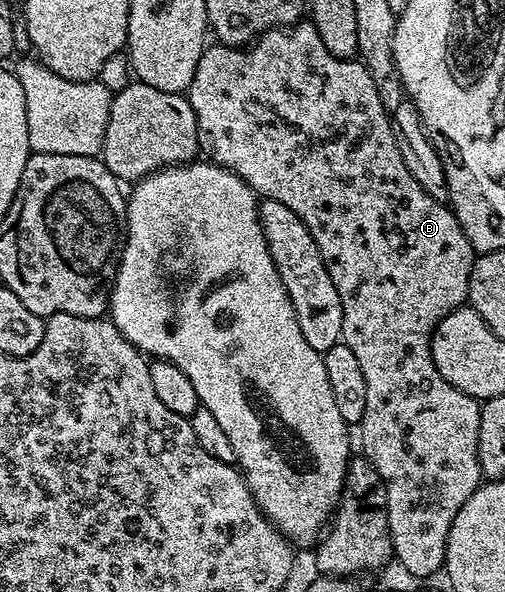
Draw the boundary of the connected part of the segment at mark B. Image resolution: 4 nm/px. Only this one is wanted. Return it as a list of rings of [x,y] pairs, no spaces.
[[[300,22],[286,28],[270,28],[258,40],[247,46],[232,46],[218,42],[204,47],[201,58],[197,62],[197,70],[193,74],[193,82],[186,90],[187,101],[193,106],[193,114],[197,118],[199,146],[204,153],[211,152],[210,159],[237,174],[255,192],[256,197],[263,200],[276,200],[281,206],[289,206],[301,222],[313,234],[313,242],[317,242],[317,250],[321,250],[321,258],[325,262],[325,270],[329,270],[329,278],[333,278],[333,286],[337,286],[337,294],[341,298],[341,314],[343,315],[342,343],[353,350],[357,362],[361,362],[361,374],[365,374],[365,418],[357,425],[359,444],[363,447],[362,459],[367,460],[381,474],[385,482],[385,498],[389,514],[389,534],[395,551],[394,559],[411,576],[431,576],[444,567],[447,559],[447,539],[449,530],[465,502],[477,491],[484,479],[483,471],[477,458],[477,434],[481,430],[480,401],[469,394],[461,394],[437,370],[431,353],[431,339],[435,328],[453,310],[464,307],[468,303],[469,274],[475,265],[477,255],[475,247],[469,242],[465,230],[457,222],[455,213],[442,200],[435,200],[409,174],[409,166],[399,153],[395,135],[391,129],[391,117],[387,115],[381,102],[381,94],[377,94],[377,86],[369,74],[369,70],[358,58],[334,56],[325,50],[325,42],[317,34],[315,25]]]

